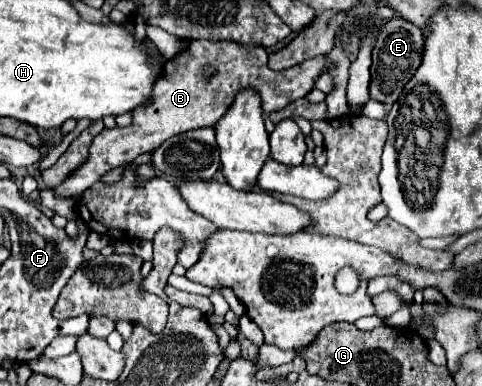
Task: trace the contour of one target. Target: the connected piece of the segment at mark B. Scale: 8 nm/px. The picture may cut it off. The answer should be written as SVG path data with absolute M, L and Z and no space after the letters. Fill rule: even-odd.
M191 40L183 52L179 52L175 58L171 58L165 64L163 76L157 80L153 88L155 100L151 102L151 106L133 110L131 126L125 128L115 126L111 130L105 128L101 134L97 134L91 144L91 156L65 182L61 182L55 188L55 192L65 198L83 194L87 188L99 182L99 178L105 172L121 164L133 162L139 154L155 150L171 136L197 128L213 128L229 110L235 96L245 88L255 90L261 98L263 112L271 114L299 98L305 98L313 90L315 80L329 70L331 70L331 60L327 56L317 56L305 60L299 66L275 72L267 68L267 50L263 46L247 46L233 40ZM205 64L217 66L217 74L209 80L201 76L201 68Z

